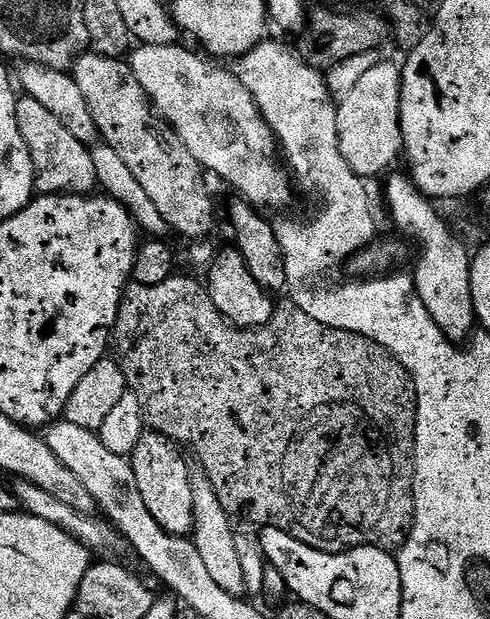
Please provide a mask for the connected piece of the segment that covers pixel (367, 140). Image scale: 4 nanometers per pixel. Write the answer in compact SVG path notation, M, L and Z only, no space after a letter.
M377 62L375 69L368 71L355 89L340 100L337 124L339 147L354 173L366 181L372 180L372 175L384 176L390 170L388 167L402 158L405 146L401 132L401 67Z

